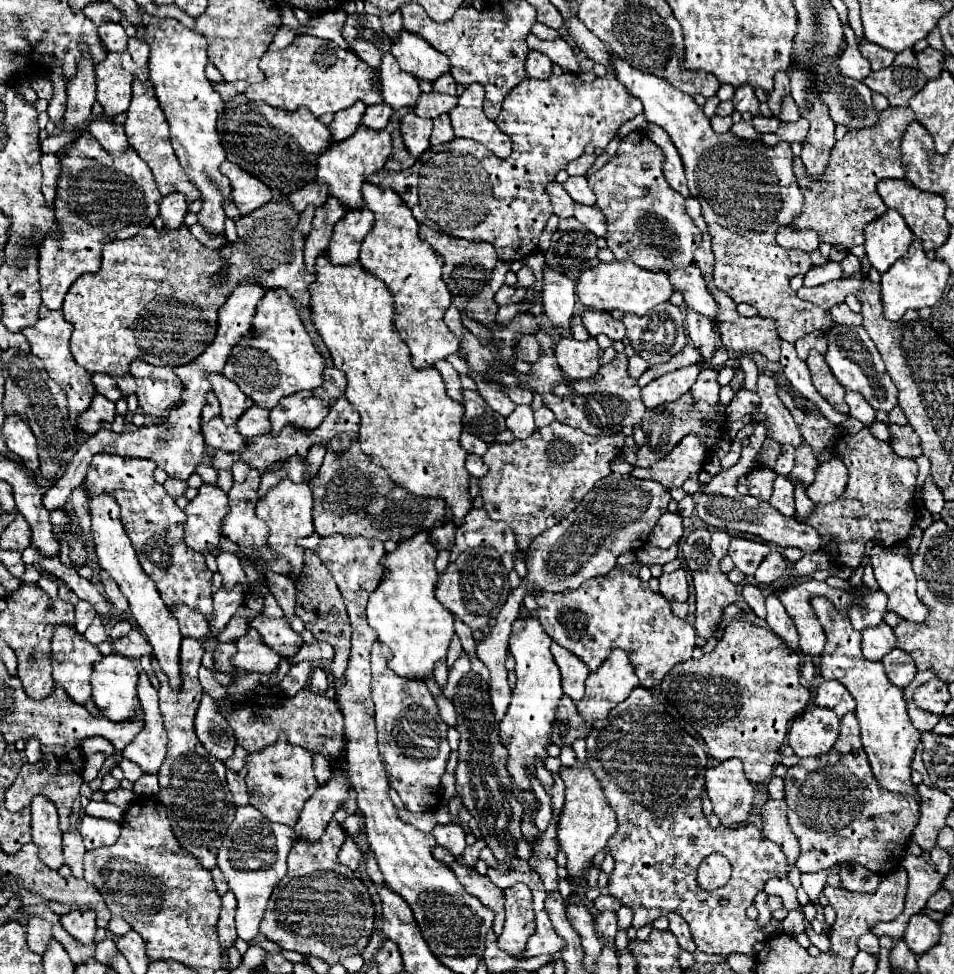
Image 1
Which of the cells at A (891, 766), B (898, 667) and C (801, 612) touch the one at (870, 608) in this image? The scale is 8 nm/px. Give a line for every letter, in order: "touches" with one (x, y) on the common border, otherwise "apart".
A: touches (850, 623)
B: apart
C: touches (852, 600)

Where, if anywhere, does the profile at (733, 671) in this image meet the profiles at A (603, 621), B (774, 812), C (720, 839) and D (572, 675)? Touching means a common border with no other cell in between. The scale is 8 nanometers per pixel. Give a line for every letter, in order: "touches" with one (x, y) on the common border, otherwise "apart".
A: touches (671, 668)
B: apart
C: touches (705, 749)
D: apart

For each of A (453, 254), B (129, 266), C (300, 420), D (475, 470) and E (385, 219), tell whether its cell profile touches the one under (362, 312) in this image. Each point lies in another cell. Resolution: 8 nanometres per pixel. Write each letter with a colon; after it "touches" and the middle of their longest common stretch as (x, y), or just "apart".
A: apart
B: touches (309, 291)
C: touches (345, 378)
D: touches (465, 467)
E: touches (393, 315)

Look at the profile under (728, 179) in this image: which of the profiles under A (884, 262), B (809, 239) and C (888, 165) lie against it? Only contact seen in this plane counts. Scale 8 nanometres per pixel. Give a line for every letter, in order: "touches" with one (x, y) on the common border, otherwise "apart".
A: apart
B: touches (783, 246)
C: touches (799, 190)

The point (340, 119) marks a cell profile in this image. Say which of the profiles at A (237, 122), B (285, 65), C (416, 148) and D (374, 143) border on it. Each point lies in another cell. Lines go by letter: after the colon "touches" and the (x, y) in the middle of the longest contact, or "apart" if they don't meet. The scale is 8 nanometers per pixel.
A: touches (330, 134)
B: touches (351, 106)
C: apart
D: touches (347, 137)

